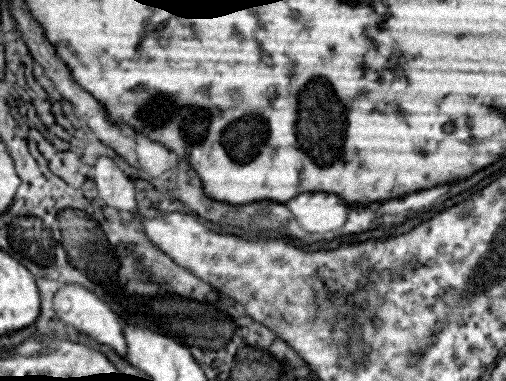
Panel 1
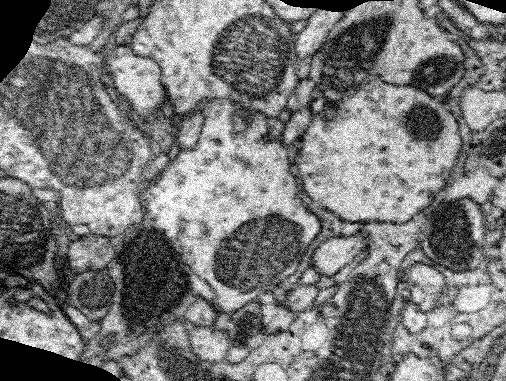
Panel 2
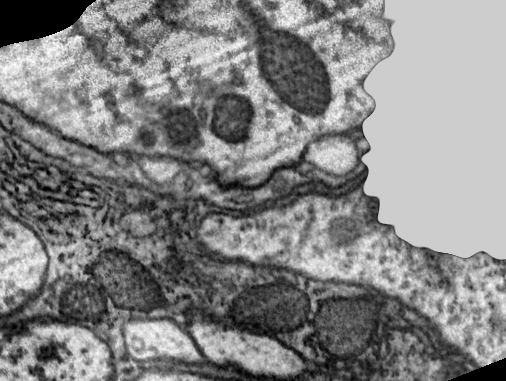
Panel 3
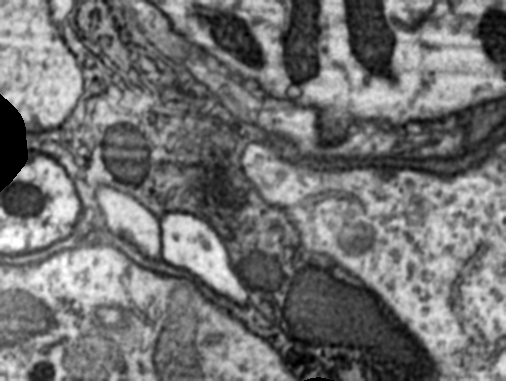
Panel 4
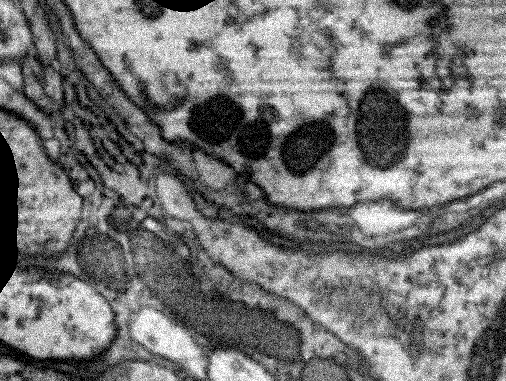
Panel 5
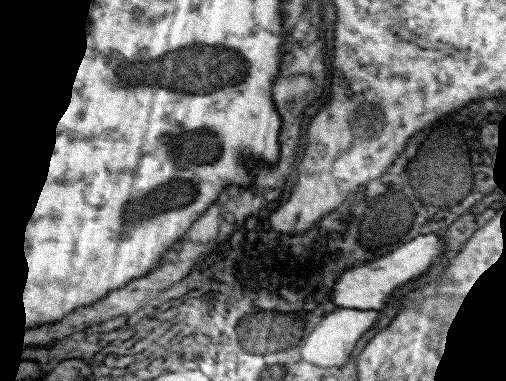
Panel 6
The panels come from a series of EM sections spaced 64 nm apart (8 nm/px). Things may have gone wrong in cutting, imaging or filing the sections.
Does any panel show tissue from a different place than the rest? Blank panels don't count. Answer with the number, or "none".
2

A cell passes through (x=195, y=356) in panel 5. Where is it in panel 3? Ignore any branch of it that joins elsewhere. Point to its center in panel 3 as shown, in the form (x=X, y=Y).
(x=146, y=339)

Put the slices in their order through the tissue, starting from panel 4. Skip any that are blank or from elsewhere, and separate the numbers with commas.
4, 6, 3, 1, 5

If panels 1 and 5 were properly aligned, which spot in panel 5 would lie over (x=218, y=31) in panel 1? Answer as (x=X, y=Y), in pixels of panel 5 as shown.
(x=273, y=36)

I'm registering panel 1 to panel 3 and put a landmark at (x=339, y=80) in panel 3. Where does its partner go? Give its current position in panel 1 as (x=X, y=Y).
(x=356, y=140)

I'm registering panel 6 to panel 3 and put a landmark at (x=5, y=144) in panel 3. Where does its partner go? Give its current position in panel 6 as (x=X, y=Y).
(x=99, y=346)

